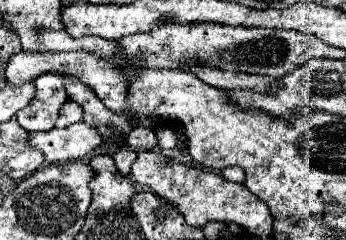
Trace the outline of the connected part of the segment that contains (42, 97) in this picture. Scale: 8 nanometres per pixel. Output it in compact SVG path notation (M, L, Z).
M48 72L36 78L34 84L36 84L34 100L24 110L20 110L16 118L20 126L24 126L28 132L52 130L62 104L68 100L64 74Z

